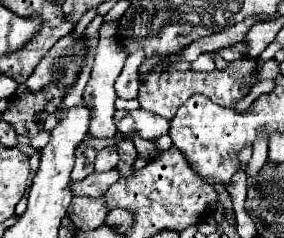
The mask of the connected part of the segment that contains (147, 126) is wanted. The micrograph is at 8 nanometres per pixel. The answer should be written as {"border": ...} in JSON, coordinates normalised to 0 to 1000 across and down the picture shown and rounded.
{"border":[[[479,458],[479,466],[408,466],[401,508],[415,525],[415,550],[437,567],[479,559],[500,584],[549,584],[563,567],[585,567],[599,550],[599,508],[549,483],[521,475],[514,458]]]}

